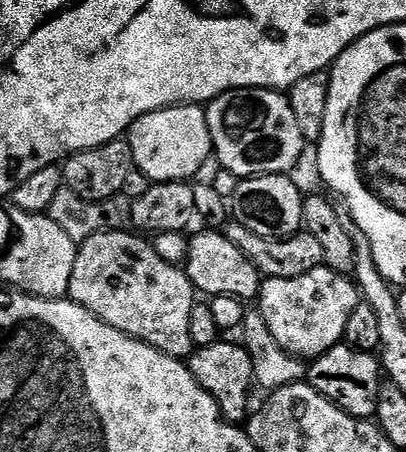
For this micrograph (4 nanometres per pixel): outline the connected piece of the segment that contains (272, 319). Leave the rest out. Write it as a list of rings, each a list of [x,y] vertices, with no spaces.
[[[322,265],[303,273],[303,277],[266,278],[261,285],[259,310],[286,353],[298,360],[312,361],[344,340],[347,317],[351,317],[357,302],[356,282],[348,274]]]

